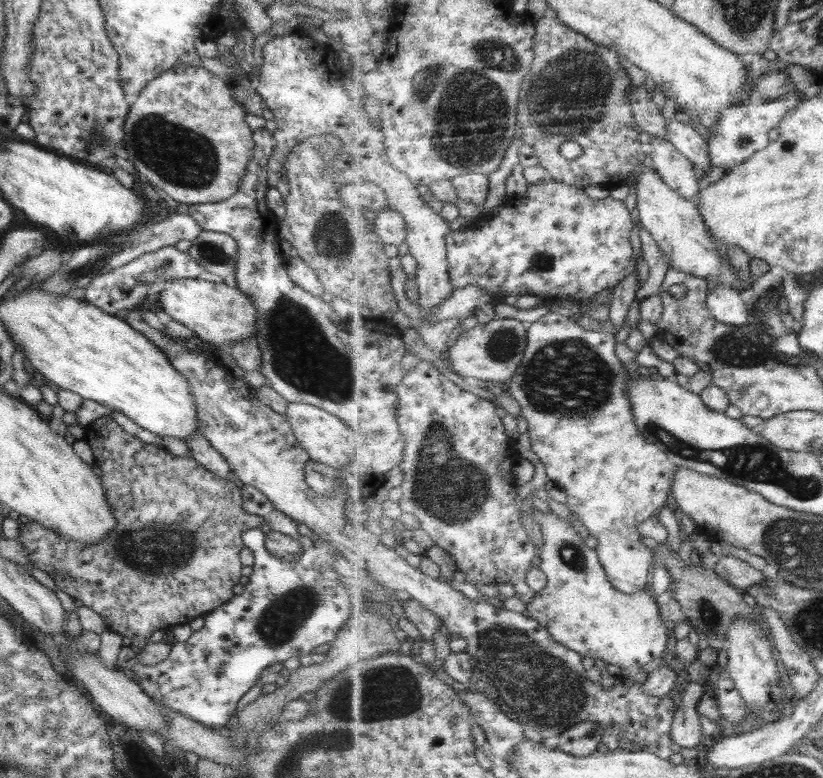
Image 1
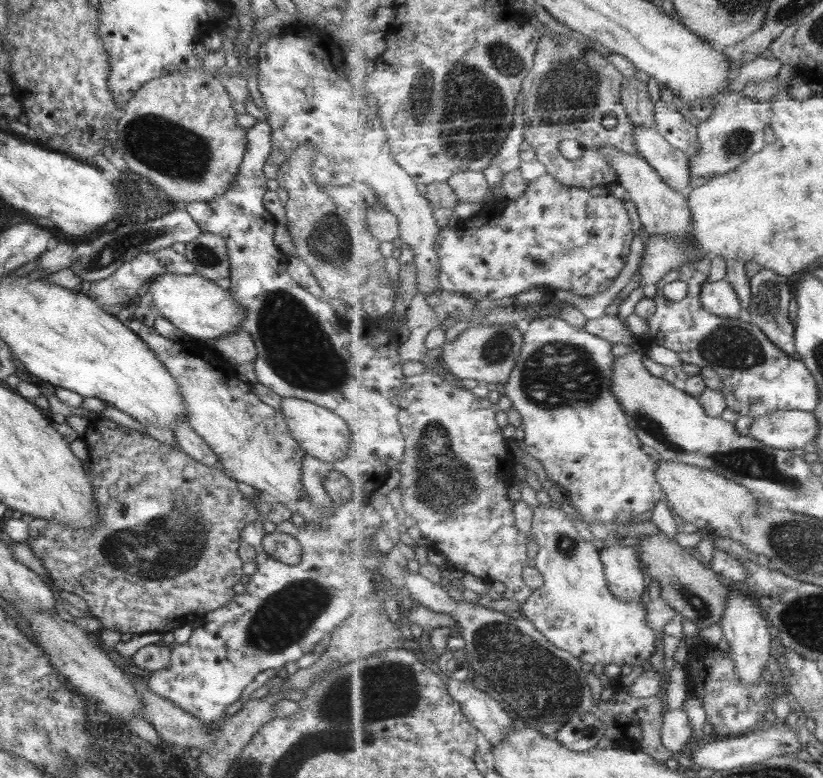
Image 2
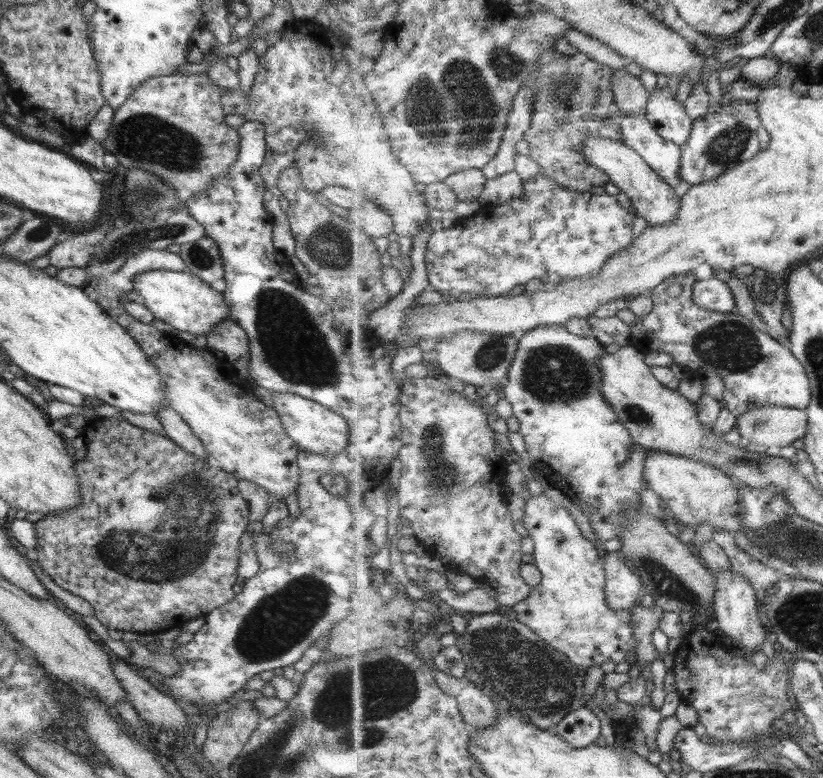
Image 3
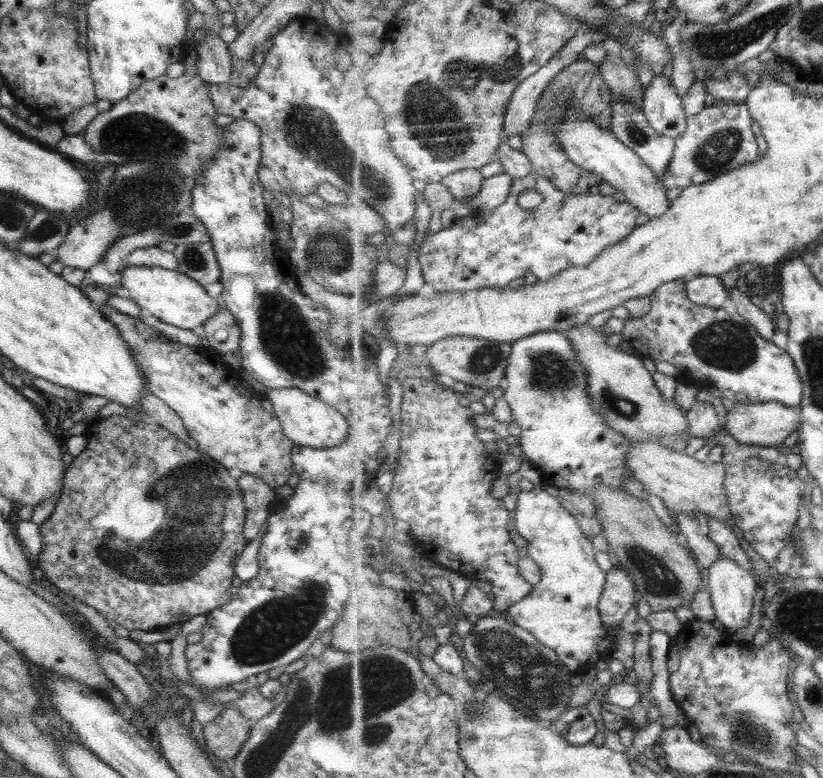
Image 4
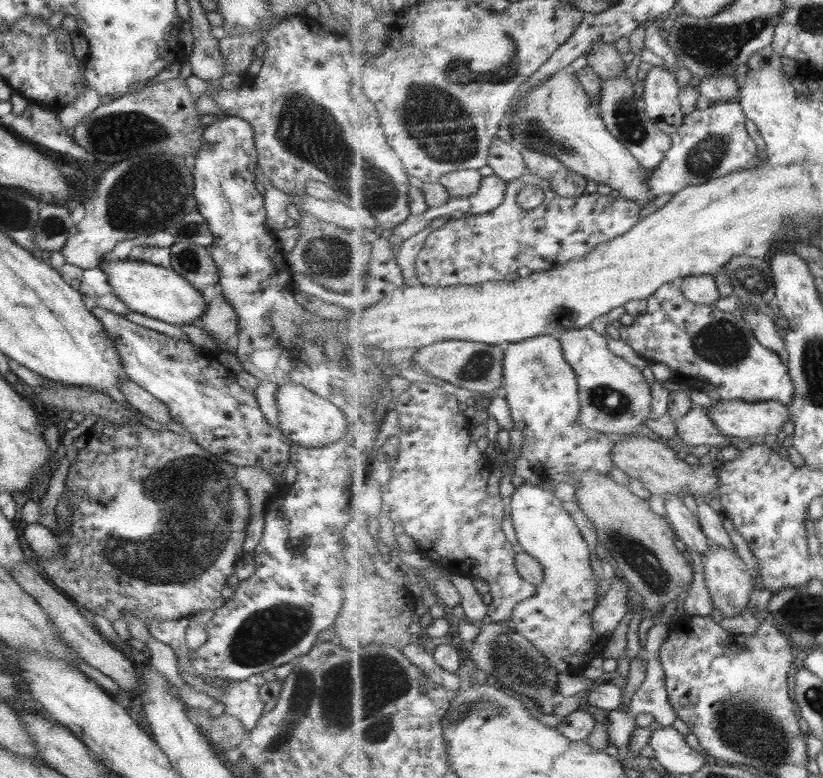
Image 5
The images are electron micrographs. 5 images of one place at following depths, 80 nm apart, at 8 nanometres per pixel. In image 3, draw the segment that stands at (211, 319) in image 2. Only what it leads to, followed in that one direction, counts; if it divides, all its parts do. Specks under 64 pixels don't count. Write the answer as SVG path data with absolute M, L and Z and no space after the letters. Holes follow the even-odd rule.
M185 270L145 271L132 278L132 296L142 301L143 306L153 314L155 320L169 324L173 329L189 334L205 334L215 323L228 318L228 308L222 293L215 292L209 284Z

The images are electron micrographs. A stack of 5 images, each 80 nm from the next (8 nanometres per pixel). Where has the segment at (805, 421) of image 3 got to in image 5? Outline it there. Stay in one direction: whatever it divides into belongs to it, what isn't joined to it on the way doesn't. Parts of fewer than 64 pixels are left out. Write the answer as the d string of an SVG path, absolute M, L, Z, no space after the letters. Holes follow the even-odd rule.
M719 398L715 404L708 408L709 417L717 425L723 435L736 437L743 440L751 440L755 437L763 438L770 442L779 431L788 431L791 428L793 419L789 413L789 406L777 401L763 401L750 403L737 400L725 400Z

